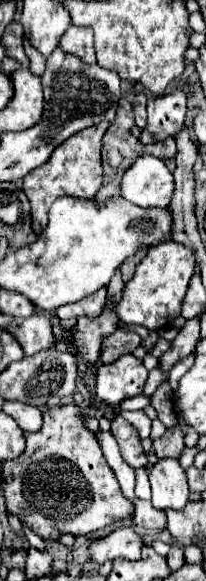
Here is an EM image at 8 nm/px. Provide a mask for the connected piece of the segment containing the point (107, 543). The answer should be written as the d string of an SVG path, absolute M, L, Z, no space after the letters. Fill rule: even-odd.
M120 527L106 537L90 543L90 561L102 565L112 559L130 559L136 561L140 557L144 541L132 527Z

